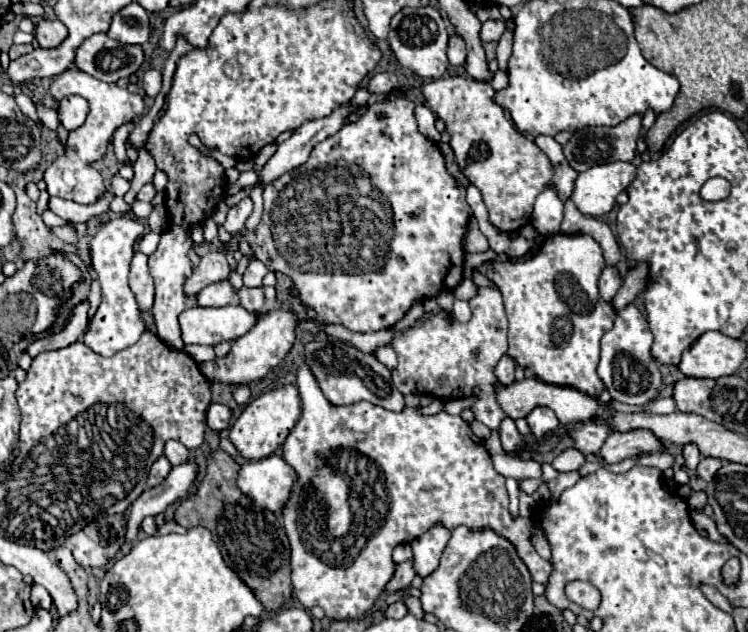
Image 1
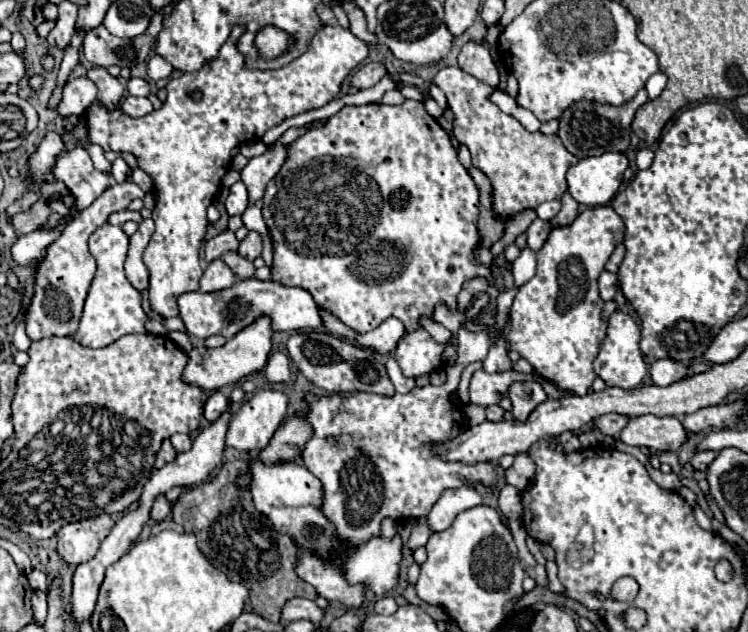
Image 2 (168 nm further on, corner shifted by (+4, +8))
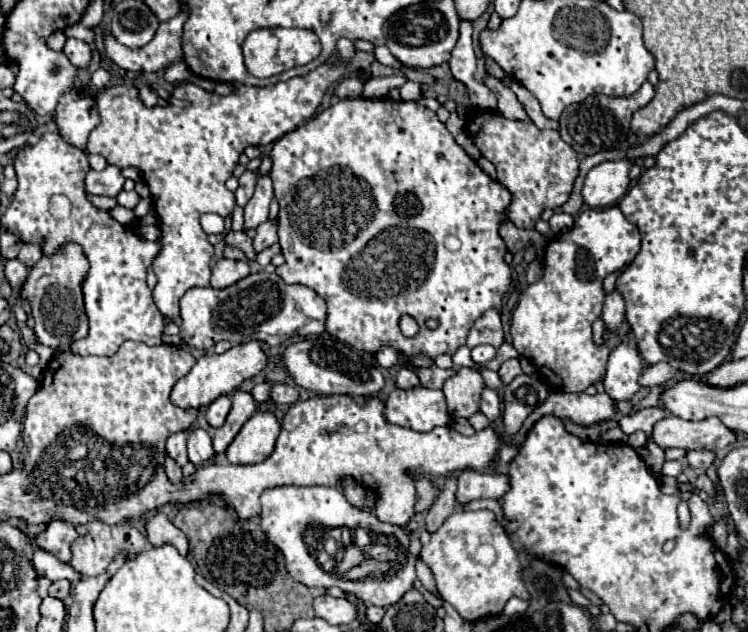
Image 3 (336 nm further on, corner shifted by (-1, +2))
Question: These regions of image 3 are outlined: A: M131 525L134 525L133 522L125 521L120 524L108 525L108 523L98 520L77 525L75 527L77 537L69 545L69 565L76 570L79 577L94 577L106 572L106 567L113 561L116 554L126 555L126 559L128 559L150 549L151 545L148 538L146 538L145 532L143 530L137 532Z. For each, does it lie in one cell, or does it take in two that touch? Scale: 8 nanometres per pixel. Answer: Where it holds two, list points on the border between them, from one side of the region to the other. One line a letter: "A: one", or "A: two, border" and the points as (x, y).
A: one

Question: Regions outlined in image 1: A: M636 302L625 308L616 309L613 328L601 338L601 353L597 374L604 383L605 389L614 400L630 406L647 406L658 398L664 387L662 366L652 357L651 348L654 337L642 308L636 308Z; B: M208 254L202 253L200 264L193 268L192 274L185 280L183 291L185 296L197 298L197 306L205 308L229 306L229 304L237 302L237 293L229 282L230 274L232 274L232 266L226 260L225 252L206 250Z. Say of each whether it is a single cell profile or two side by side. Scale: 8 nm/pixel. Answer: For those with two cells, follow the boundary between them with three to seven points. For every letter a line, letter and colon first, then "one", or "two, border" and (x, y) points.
A: one
B: two, border (227, 280), (224, 279), (206, 285), (195, 297)

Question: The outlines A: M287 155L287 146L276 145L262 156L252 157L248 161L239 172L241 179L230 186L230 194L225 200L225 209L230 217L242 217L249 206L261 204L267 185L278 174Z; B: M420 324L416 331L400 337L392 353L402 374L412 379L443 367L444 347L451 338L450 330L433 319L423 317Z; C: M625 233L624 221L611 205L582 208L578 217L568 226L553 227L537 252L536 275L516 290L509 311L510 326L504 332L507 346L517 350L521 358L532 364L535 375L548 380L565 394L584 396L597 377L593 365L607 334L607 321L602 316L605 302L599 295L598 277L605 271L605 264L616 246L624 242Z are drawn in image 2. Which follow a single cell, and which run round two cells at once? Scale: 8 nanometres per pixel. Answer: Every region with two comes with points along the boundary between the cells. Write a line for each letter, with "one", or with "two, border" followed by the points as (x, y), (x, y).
A: two, border (241, 178), (247, 189), (249, 205)
B: two, border (421, 327), (436, 341), (445, 344)
C: one

